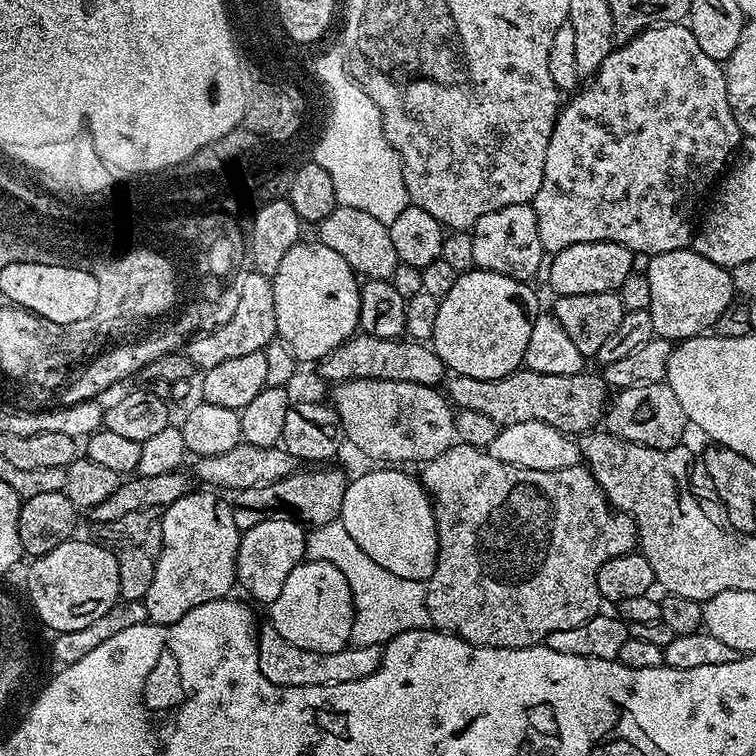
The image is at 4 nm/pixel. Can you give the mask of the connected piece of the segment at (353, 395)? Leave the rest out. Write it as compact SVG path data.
M344 380L331 390L330 404L341 420L347 443L376 460L372 462L399 462L404 466L411 460L427 462L457 443L453 405L436 388L418 382Z

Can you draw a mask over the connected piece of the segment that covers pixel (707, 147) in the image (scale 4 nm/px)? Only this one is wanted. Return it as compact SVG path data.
M687 23L658 24L645 29L632 40L613 47L611 54L598 66L595 74L569 100L572 101L569 104L567 101L556 116L556 125L550 134L550 146L546 146L546 166L542 170L542 186L538 186L538 194L531 203L538 218L538 238L542 238L545 253L555 254L566 246L574 246L578 242L614 242L626 246L634 254L640 255L641 252L644 258L689 247L694 235L694 221L698 216L696 199L717 183L718 177L725 171L730 157L737 151L742 140L740 127L730 106L721 61L710 58L704 53Z

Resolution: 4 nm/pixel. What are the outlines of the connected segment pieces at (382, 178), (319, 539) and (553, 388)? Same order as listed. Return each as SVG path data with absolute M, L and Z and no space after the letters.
M324 64L320 72L324 72L324 80L332 84L332 96L336 96L336 116L332 116L332 128L328 128L328 136L324 136L323 144L320 144L319 159L316 163L330 174L337 205L363 210L373 218L378 218L378 222L390 225L394 218L398 218L398 214L402 214L404 208L409 207L410 201L406 182L402 178L400 159L382 130L378 106L374 106L370 94L366 94L359 84L352 80L345 64Z
M339 520L307 533L306 556L309 560L333 563L345 575L353 596L353 645L383 646L406 630L429 627L425 585L418 580L398 578L398 574L390 574L390 570L382 570L382 566L378 566L378 562L374 562L374 558L364 553L358 542L346 534L346 526Z
M521 367L497 380L486 378L470 378L469 376L449 375L446 380L446 396L457 409L474 410L478 414L486 414L501 428L512 426L518 422L542 422L556 427L567 434L587 434L604 419L606 405L610 400L610 389L604 382L603 375L596 376L591 370L578 374L538 374L534 370Z

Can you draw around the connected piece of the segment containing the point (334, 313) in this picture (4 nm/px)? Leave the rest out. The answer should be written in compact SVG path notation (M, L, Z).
M311 242L290 246L270 279L276 335L297 361L319 362L338 345L357 335L361 281L346 260L325 244Z

